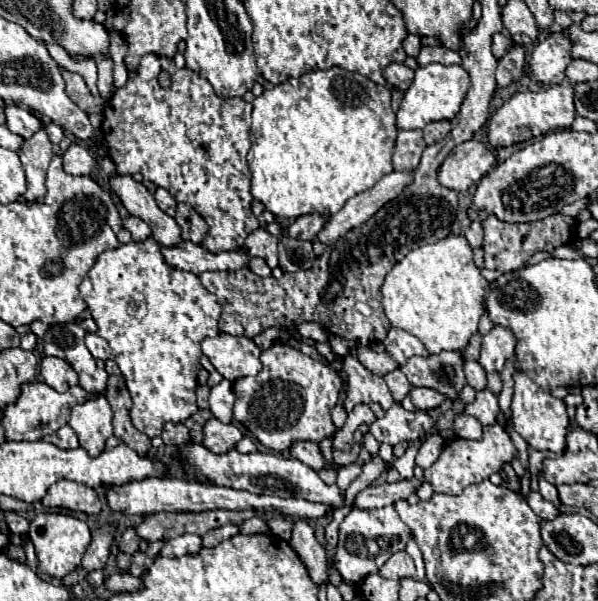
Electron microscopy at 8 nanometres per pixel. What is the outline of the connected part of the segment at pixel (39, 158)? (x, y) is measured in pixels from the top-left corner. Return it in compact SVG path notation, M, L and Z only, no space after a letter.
M44 127L38 129L28 141L24 141L24 145L20 149L20 161L26 169L26 181L28 181L24 199L34 201L46 193L44 179L46 179L46 171L48 171L52 155L54 155L52 143L50 143Z

